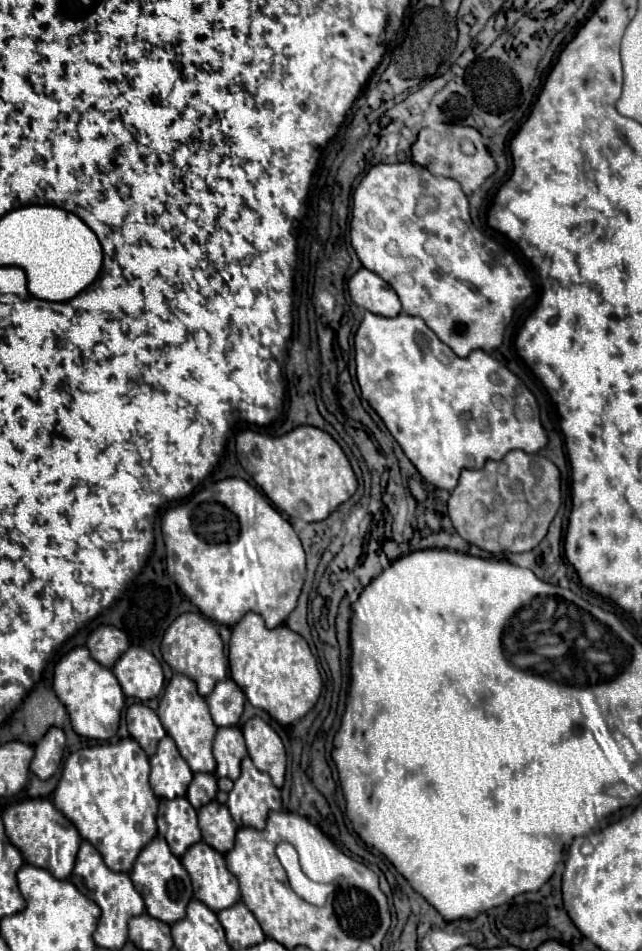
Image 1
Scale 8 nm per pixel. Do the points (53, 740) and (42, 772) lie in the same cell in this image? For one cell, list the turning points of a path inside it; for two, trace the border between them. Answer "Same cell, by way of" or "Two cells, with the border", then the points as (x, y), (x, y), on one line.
Same cell, by way of (41, 756)

